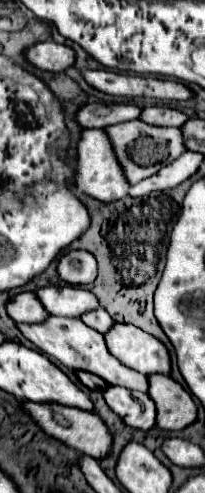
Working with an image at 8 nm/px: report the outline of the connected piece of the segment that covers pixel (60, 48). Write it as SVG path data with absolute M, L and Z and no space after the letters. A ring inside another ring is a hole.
M53 40L39 42L27 50L27 58L41 70L63 72L75 62L75 50Z

